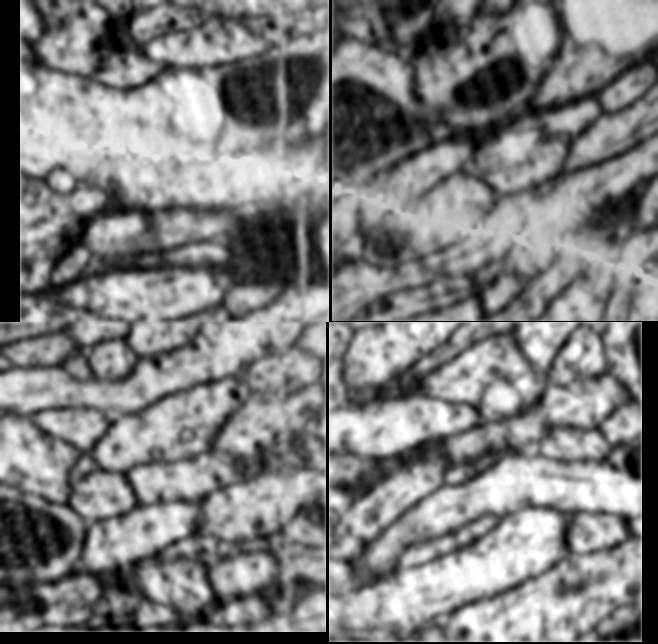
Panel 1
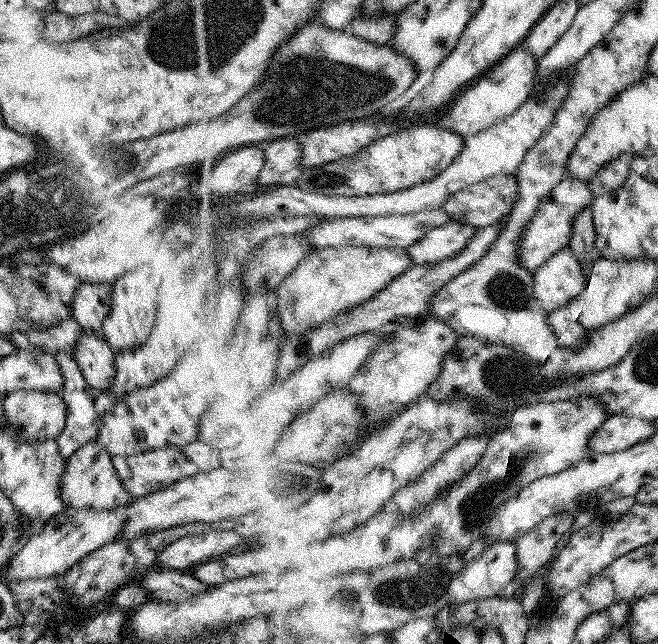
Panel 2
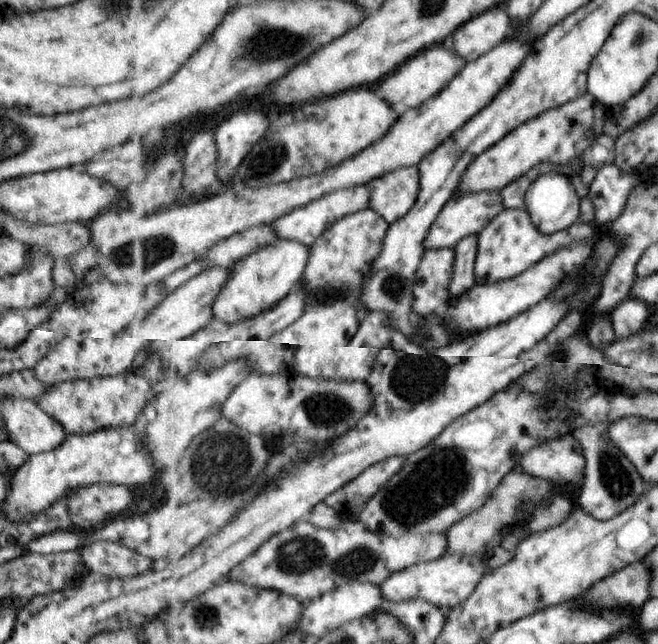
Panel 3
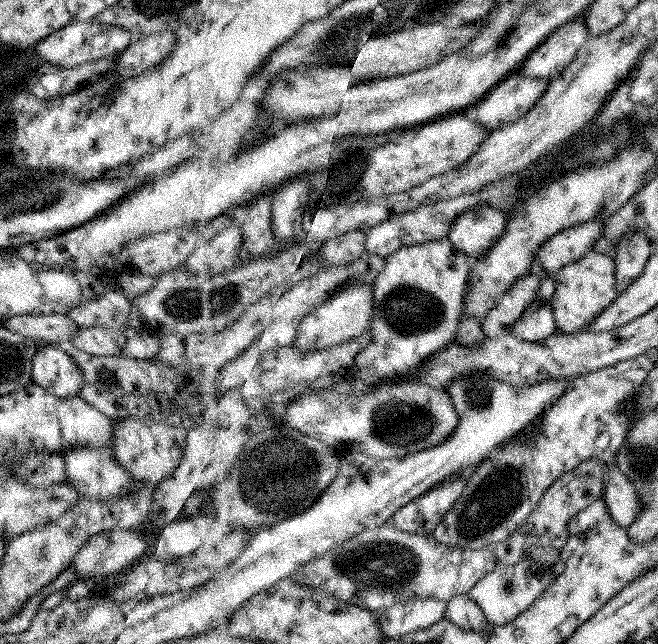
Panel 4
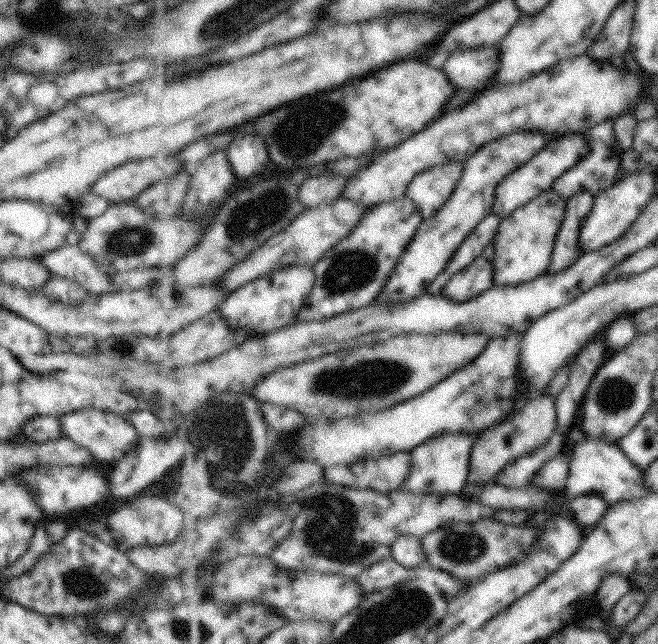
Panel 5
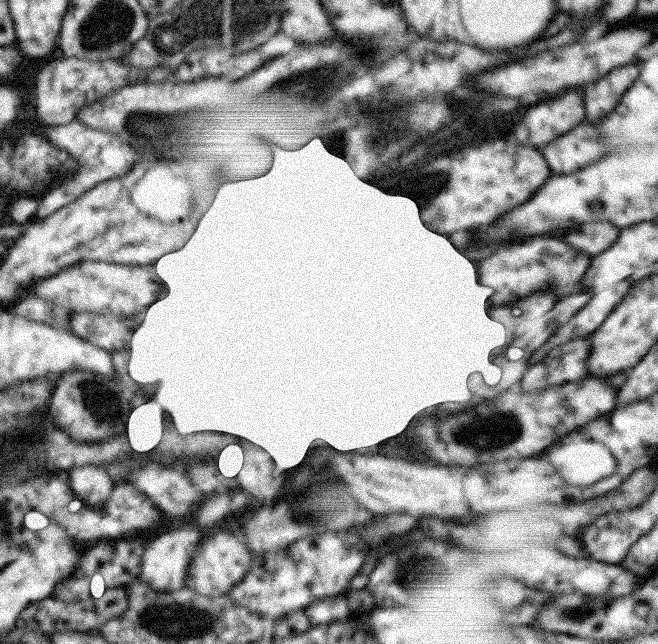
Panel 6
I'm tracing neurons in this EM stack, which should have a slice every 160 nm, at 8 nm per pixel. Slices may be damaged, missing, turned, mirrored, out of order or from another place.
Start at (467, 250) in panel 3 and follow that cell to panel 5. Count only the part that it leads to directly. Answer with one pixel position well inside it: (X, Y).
(479, 278)

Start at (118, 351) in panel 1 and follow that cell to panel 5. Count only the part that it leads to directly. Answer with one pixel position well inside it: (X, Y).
(19, 341)

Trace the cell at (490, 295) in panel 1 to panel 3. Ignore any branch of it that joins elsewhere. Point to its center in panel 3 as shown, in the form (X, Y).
(342, 259)

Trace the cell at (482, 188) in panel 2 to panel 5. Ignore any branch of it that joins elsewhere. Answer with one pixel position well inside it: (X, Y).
(431, 191)

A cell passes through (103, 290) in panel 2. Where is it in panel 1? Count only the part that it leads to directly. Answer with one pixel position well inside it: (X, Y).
(89, 328)

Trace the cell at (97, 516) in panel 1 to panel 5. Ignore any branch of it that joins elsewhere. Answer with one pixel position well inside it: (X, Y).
(107, 437)

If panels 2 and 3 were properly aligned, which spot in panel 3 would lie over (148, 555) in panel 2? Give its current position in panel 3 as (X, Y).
(68, 502)

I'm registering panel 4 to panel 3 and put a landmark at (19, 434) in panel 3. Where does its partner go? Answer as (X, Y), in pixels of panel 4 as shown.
(54, 468)

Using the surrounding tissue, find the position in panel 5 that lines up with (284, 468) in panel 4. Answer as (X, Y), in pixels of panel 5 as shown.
(222, 429)

